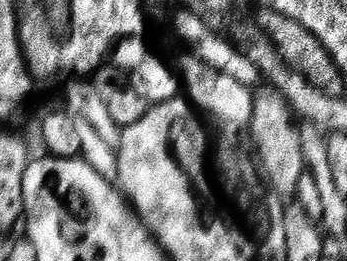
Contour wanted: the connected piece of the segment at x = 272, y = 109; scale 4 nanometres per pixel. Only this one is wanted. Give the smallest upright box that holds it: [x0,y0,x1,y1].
[249,86,306,202]

